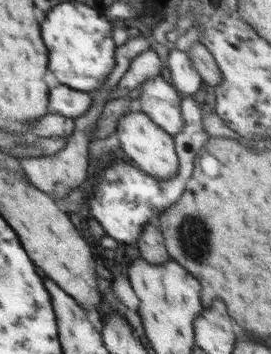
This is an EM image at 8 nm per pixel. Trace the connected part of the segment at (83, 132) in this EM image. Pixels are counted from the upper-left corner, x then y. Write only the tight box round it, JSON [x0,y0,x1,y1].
[20,84,118,200]

